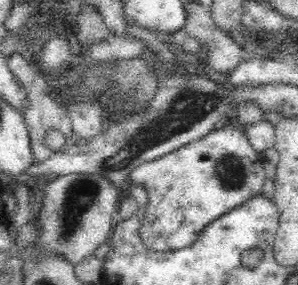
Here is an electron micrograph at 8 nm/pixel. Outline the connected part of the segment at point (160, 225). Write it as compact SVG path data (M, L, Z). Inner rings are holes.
M232 118L226 120L221 128L213 128L213 130L205 134L205 136L201 136L201 138L197 138L197 140L194 140L189 144L185 144L185 146L177 148L177 150L173 150L173 152L167 152L163 154L163 156L159 156L153 160L145 160L145 162L141 162L141 164L137 165L137 168L134 168L131 172L129 172L128 182L133 185L142 185L148 195L145 212L140 224L140 235L143 244L145 247L154 251L176 251L180 248L187 248L190 244L196 242L201 231L203 231L209 223L217 220L217 218L223 216L226 212L233 210L233 208L237 208L237 206L244 203L245 200L249 200L249 198L253 198L257 194L262 193L265 178L266 174L263 168L263 163L261 162L260 154L252 147L246 133L238 127Z

